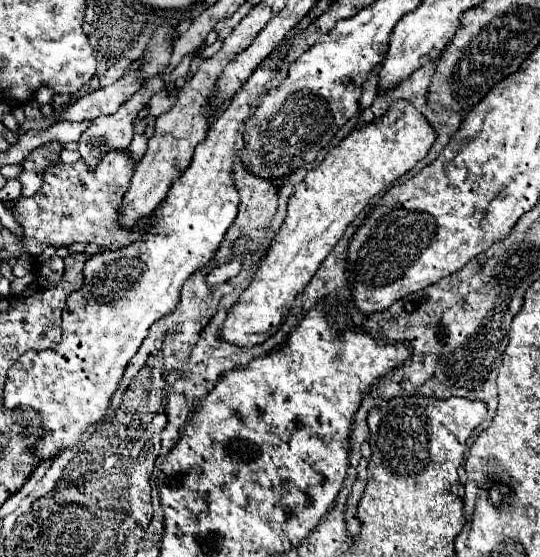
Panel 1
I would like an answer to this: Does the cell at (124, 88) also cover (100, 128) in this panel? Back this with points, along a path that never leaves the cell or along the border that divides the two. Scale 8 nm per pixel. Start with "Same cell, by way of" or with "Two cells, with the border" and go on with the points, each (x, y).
Two cells, with the border (90, 122), (94, 121), (97, 117), (100, 116), (109, 116), (115, 114), (119, 110), (119, 107), (127, 99), (130, 99), (142, 87), (143, 81)

